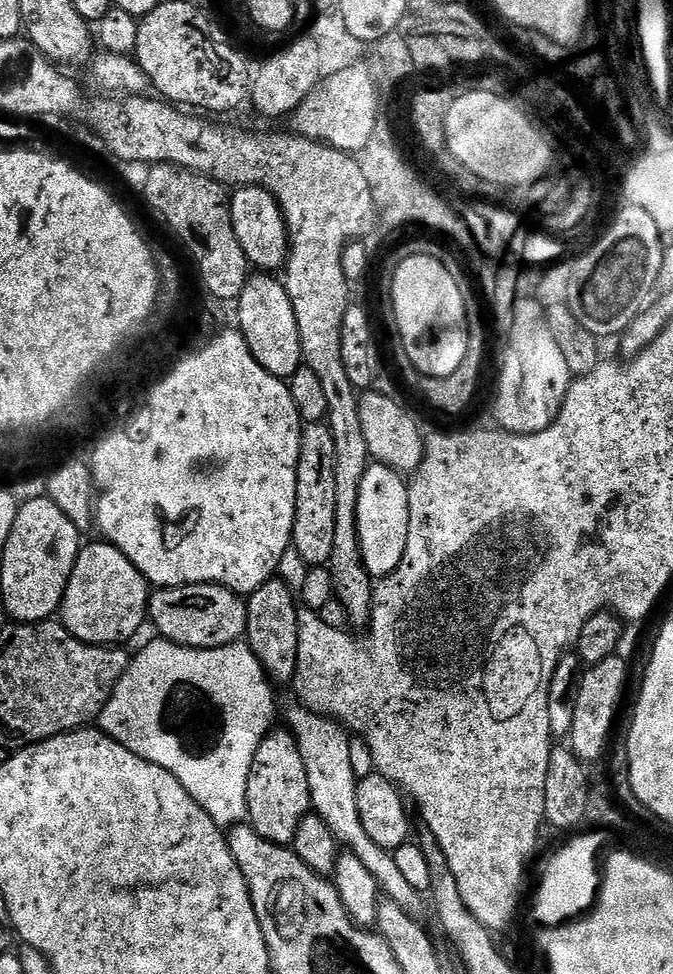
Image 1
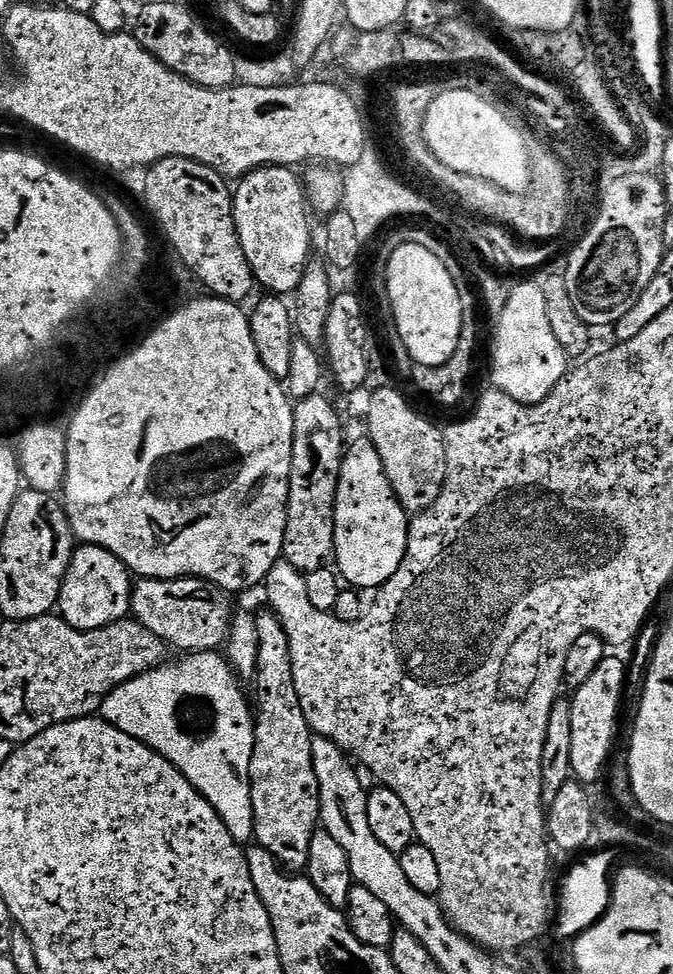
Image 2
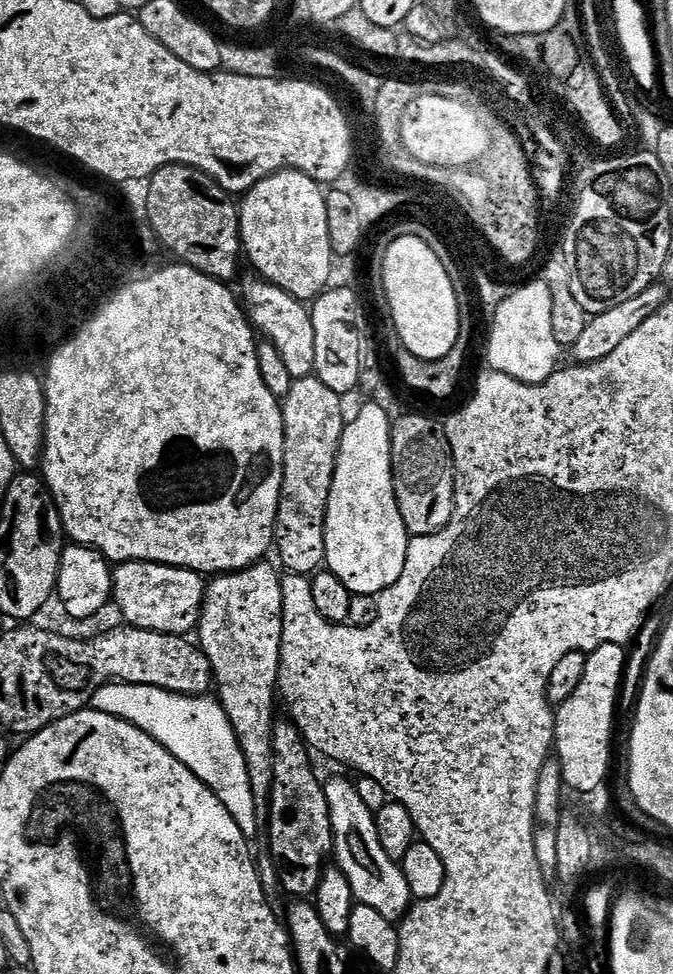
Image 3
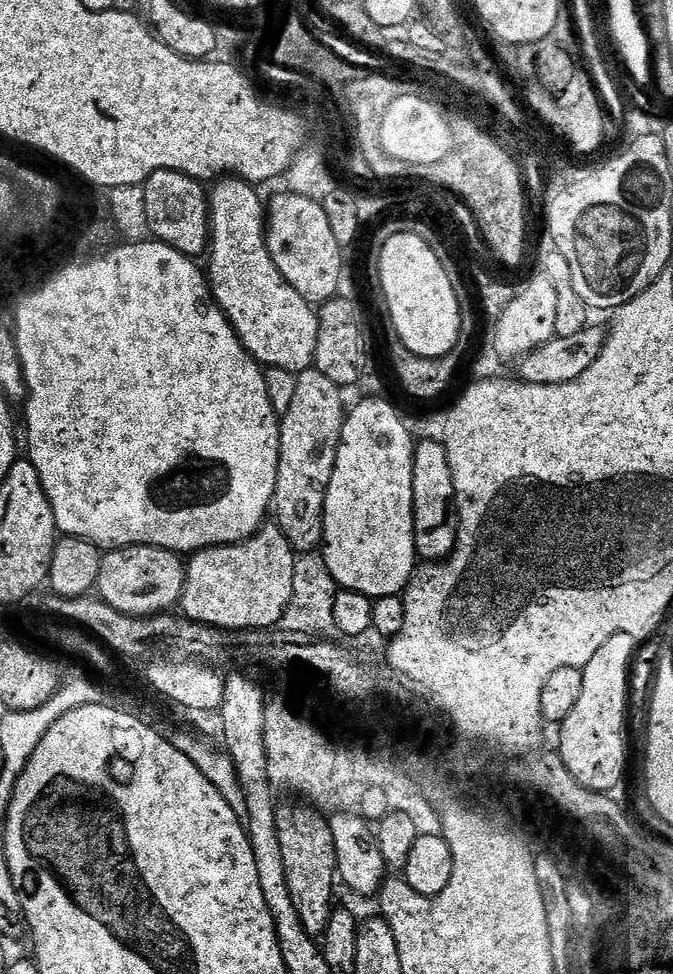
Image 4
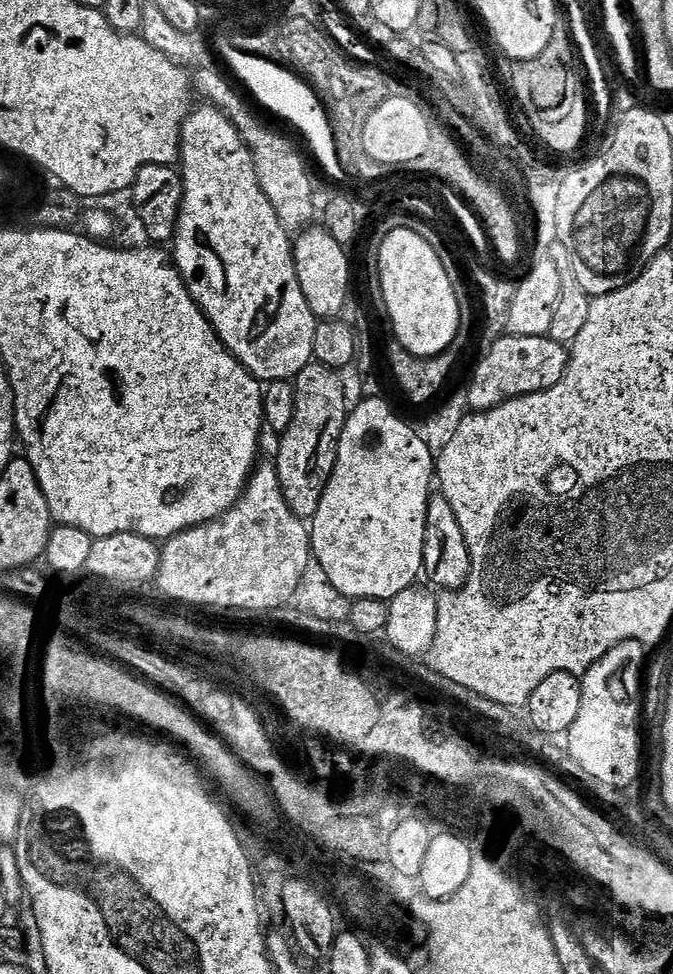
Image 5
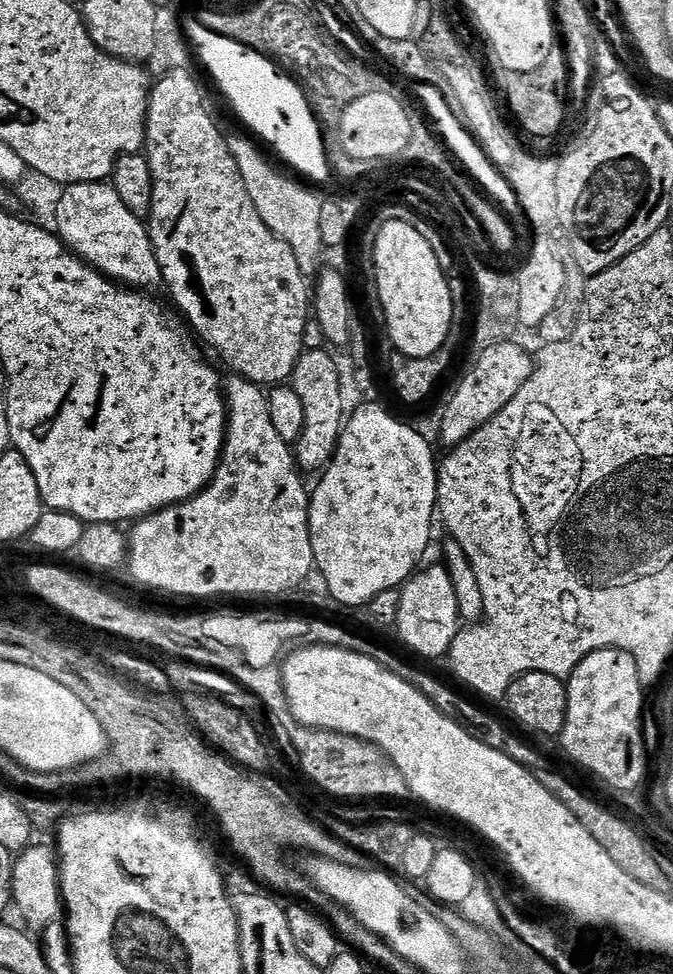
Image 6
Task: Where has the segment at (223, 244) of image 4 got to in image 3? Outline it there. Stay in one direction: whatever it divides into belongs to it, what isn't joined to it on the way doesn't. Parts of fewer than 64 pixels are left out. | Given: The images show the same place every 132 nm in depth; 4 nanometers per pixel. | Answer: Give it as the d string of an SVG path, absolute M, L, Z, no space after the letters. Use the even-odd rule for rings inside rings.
M253 278L242 292L242 304L255 331L267 343L273 344L286 362L293 380L301 380L314 373L314 322L305 301L292 297L286 290L269 284L261 278Z

